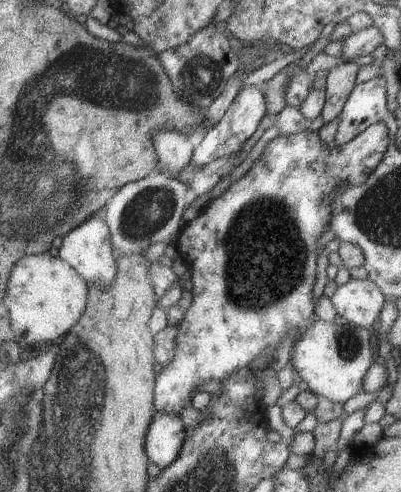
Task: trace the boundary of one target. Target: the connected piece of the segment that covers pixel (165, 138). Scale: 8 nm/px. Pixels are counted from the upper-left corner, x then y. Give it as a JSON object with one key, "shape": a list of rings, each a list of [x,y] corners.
{"shape":[[[161,129],[153,133],[151,143],[161,163],[161,173],[169,178],[179,177],[192,161],[194,145],[189,136],[175,129]]]}

